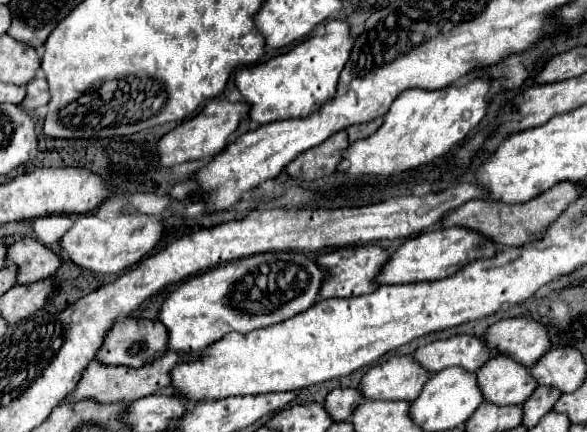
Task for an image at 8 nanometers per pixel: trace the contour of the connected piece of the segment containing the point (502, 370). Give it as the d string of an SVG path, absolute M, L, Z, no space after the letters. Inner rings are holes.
M497 355L477 371L479 385L487 401L497 405L525 403L537 389L529 369L507 355Z

